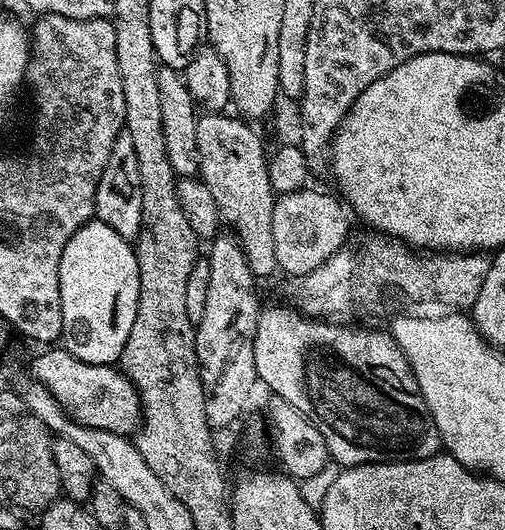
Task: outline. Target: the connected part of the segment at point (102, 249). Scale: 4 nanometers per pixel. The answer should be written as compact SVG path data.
M89 220L75 232L70 242L66 242L66 250L62 250L62 262L58 266L58 286L62 306L62 347L82 362L115 365L126 346L126 338L130 338L134 314L138 314L140 275L135 247L114 234L114 230L110 230L110 226L100 220Z

